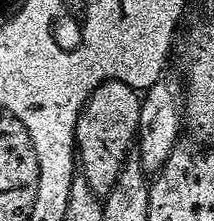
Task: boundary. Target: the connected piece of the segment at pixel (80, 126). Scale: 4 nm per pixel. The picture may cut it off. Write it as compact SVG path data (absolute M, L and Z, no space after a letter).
M105 81L87 99L87 103L81 109L77 117L77 144L75 157L79 162L79 173L86 177L93 192L98 195L109 193L115 187L115 179L119 179L119 167L123 167L125 157L135 145L137 124L139 123L139 107L141 97L134 86L118 81Z

